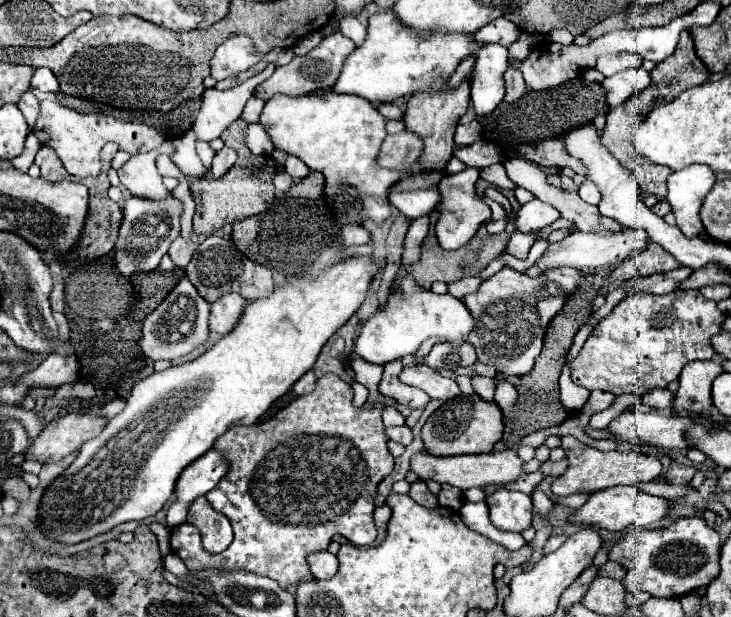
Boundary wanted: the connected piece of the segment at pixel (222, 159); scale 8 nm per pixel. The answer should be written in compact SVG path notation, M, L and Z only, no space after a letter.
M225 146L223 150L219 150L219 152L215 154L213 162L211 162L211 174L213 174L213 178L225 176L235 162L237 162L237 152L235 152L233 148L227 148L227 146Z

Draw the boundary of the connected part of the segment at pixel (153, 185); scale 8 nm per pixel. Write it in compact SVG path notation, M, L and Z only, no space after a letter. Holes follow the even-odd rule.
M166 139L159 148L149 154L135 154L131 156L119 170L121 184L133 194L133 196L149 196L153 200L161 200L167 196L167 190L161 182L161 174L157 172L157 154L171 155L174 146L171 139ZM167 150L167 152L165 152Z

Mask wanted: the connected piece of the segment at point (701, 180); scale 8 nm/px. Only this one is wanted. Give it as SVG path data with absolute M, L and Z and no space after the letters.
M691 164L679 172L673 172L667 180L669 194L667 200L673 206L679 230L687 236L699 236L703 232L703 222L699 218L705 194L715 184L715 172L705 168L705 164Z

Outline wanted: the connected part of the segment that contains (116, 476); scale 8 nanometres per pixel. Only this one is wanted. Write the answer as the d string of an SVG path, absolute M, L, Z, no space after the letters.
M349 258L323 270L315 280L305 280L305 276L289 278L289 282L275 288L271 296L247 304L237 330L233 328L229 336L223 336L203 356L163 372L153 372L135 384L125 410L111 418L97 438L81 446L77 460L45 492L39 524L47 536L63 544L77 544L123 522L155 516L171 498L175 482L189 462L203 456L215 438L225 434L231 424L255 424L277 398L291 390L291 386L313 368L323 344L363 304L375 272L377 262L373 258Z

